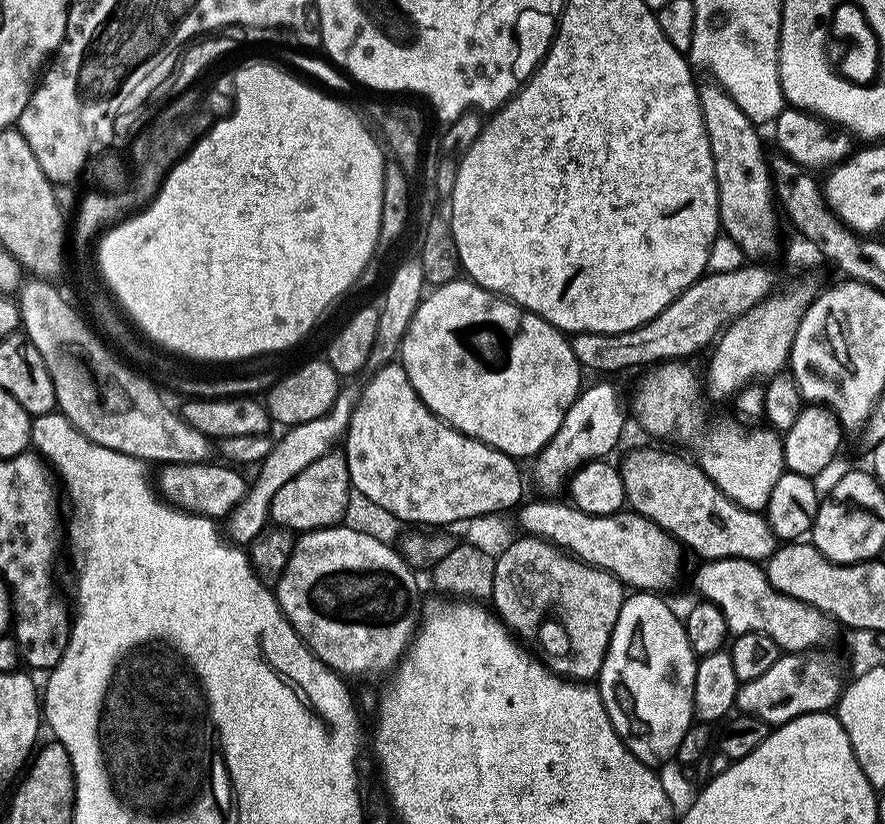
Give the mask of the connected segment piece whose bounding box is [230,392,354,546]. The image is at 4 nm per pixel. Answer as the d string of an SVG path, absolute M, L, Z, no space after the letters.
M342 392L335 400L331 411L322 418L315 419L314 422L293 425L285 431L287 433L280 440L277 439L273 443L273 448L259 465L260 477L257 478L256 485L253 488L251 485L249 491L245 493L244 499L232 510L230 520L232 520L234 530L232 536L235 543L242 546L247 545L267 527L274 494L290 478L304 470L310 462L324 456L330 450L330 442L338 437L341 439L345 435L353 407L352 398L349 398L348 393Z

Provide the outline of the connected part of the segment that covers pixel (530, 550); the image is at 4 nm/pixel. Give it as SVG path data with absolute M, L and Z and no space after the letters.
M531 534L516 538L508 550L496 557L495 562L493 592L490 598L492 602L496 602L495 611L499 619L509 629L524 627L536 632L541 646L544 647L543 655L550 661L551 667L565 677L577 678L582 682L599 677L604 656L608 653L612 631L626 599L626 588L619 578L604 568L587 564L585 560L577 559L565 549L557 548L554 543Z

